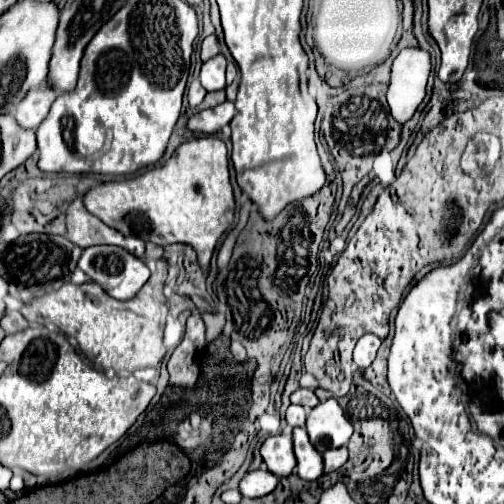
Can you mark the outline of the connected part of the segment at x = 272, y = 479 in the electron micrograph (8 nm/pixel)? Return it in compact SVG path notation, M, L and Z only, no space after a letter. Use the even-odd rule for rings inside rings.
M265 467L257 469L257 471L249 471L241 483L239 483L239 491L243 497L249 497L249 499L257 499L257 497L265 497L269 495L277 485L277 477L267 471Z

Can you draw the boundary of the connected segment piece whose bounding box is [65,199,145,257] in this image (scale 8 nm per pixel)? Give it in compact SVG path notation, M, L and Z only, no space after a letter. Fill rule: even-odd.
M75 199L71 205L67 205L65 223L65 237L83 249L91 245L119 245L137 257L143 257L145 253L145 243L139 241L139 237L123 237L123 233L115 233L115 229L103 225L103 221L99 221L95 215L87 213L81 199Z

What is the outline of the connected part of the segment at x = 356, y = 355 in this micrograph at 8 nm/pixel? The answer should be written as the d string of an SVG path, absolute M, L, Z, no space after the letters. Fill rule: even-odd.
M363 335L357 345L355 345L355 351L353 351L353 361L359 369L367 369L373 361L375 361L375 355L377 355L377 349L381 345L381 339L377 335Z

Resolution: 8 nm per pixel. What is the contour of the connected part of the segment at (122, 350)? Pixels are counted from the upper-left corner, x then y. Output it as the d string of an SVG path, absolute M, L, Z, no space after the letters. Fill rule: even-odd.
M159 259L149 281L129 301L115 301L93 281L76 285L69 280L67 285L63 285L55 293L34 295L29 305L21 307L21 313L27 321L55 325L65 335L75 335L81 351L97 369L133 373L143 367L157 367L165 357L163 345L163 329L167 317L167 299L163 295L165 279L167 261Z

